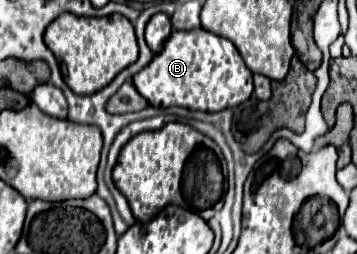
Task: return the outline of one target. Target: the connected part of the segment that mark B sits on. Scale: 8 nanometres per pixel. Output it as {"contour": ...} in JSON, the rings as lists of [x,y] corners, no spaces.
{"contour":[[[204,28],[178,32],[174,30],[160,54],[134,76],[136,90],[150,106],[168,108],[184,106],[190,110],[220,112],[234,108],[252,96],[252,72],[244,64],[238,48]]]}

